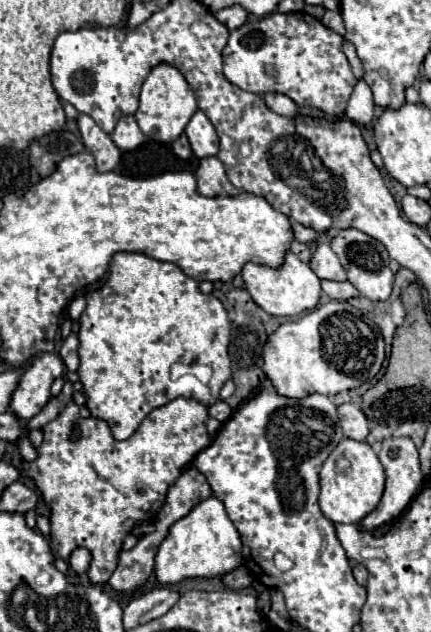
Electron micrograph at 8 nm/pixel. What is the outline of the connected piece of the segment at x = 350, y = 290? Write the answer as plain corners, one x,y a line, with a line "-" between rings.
321,281
321,287
323,287
323,291
325,291
331,299
347,301
347,299
359,297
359,291
357,291
349,281

